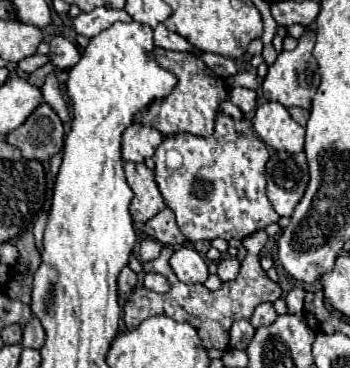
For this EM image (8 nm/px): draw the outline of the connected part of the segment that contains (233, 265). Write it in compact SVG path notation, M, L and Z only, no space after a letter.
M241 247L239 248L239 254L237 254L235 258L231 258L231 260L221 260L221 262L219 262L217 275L223 282L233 280L233 278L237 276L237 272L239 272L239 264L241 264L241 260L245 258L245 254L247 254L247 250Z

